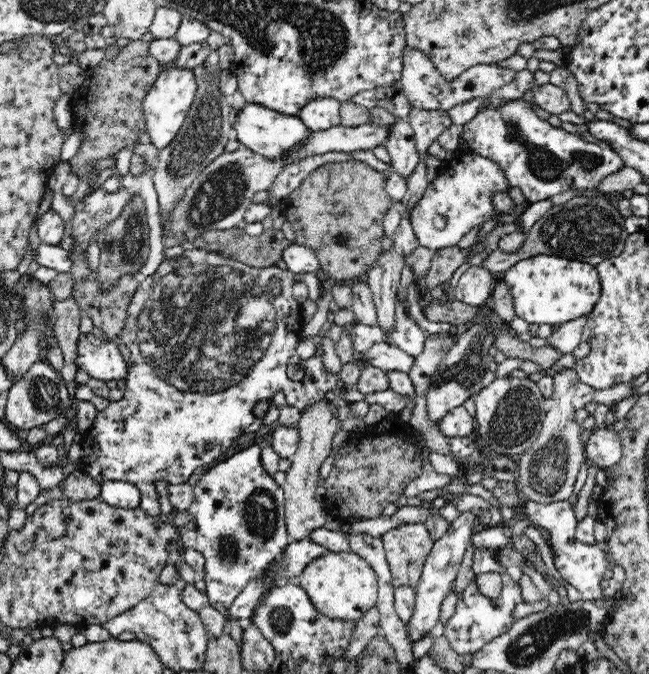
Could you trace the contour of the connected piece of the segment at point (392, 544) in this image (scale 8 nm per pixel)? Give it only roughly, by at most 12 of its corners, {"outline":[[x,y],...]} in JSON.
{"outline":[[425,523],[401,524],[381,542],[394,590],[420,580],[435,544]]}

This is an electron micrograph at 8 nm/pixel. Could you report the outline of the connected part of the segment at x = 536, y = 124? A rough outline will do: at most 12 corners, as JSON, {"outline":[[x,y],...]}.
{"outline":[[523,98],[459,136],[533,206],[597,190],[612,149],[550,125]]}

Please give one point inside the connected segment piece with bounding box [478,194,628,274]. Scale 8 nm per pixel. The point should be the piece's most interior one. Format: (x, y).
(588, 230)

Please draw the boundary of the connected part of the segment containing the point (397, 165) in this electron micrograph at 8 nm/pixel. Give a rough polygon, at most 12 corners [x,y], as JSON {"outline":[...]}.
{"outline":[[407,117],[388,127],[392,171],[407,179],[420,158]]}

